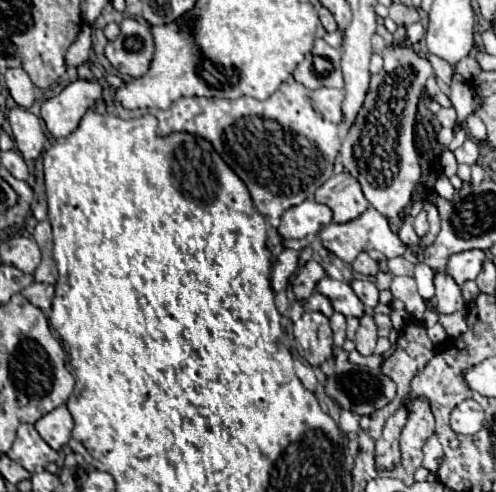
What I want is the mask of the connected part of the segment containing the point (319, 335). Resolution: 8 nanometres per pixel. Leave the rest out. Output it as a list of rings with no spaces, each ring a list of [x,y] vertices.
[[[304,313],[294,323],[294,339],[300,357],[312,367],[320,367],[332,357],[332,329],[328,317],[322,313]]]

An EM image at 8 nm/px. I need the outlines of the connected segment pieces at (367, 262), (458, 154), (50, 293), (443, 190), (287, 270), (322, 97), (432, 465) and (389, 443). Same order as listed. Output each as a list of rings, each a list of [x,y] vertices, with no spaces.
[[[362,253],[356,257],[356,261],[352,263],[352,269],[362,273],[362,275],[376,275],[378,273],[378,263],[368,255],[368,253]]]
[[[466,141],[462,147],[458,147],[454,151],[454,157],[458,163],[466,163],[466,165],[474,165],[480,157],[480,147],[474,143],[474,141]]]
[[[32,283],[30,287],[20,291],[30,303],[34,303],[36,307],[40,307],[42,311],[50,311],[50,303],[54,297],[54,285],[46,285],[46,283]]]
[[[440,175],[440,177],[438,177],[434,189],[436,189],[436,193],[438,193],[440,197],[444,197],[444,199],[452,199],[452,195],[454,195],[454,191],[456,191],[456,189],[452,187],[452,183],[448,181],[446,175]]]
[[[284,249],[276,263],[274,263],[274,269],[272,269],[272,289],[274,291],[280,291],[288,285],[290,281],[290,275],[296,271],[298,267],[298,251],[294,249]]]
[[[316,89],[312,91],[312,103],[314,109],[322,113],[324,119],[330,119],[332,123],[342,123],[342,101],[344,91],[342,89]]]
[[[432,435],[426,443],[424,443],[424,467],[436,475],[438,467],[440,467],[440,461],[442,461],[442,445],[438,441],[436,435]]]
[[[404,403],[384,425],[382,437],[376,443],[376,465],[380,470],[392,470],[400,464],[399,438],[410,415],[410,405]]]

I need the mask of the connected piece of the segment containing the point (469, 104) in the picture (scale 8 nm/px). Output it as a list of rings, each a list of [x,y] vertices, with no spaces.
[[[454,75],[452,85],[450,85],[450,101],[452,101],[452,105],[458,113],[454,131],[460,131],[462,125],[464,125],[464,119],[478,107],[480,99],[478,99],[476,91],[460,75]]]

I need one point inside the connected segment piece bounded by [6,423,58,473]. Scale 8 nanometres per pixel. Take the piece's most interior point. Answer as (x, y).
(29, 449)

